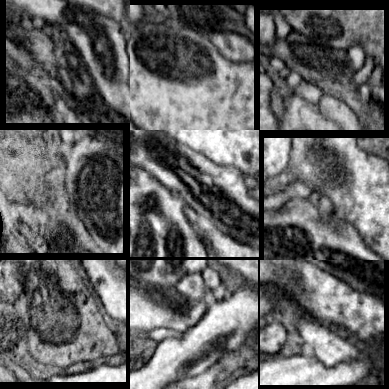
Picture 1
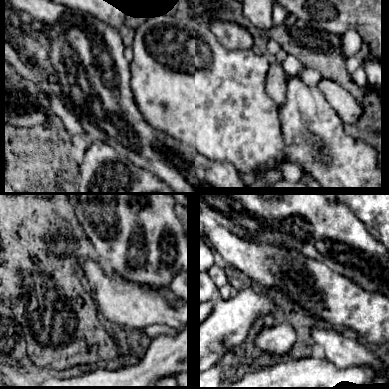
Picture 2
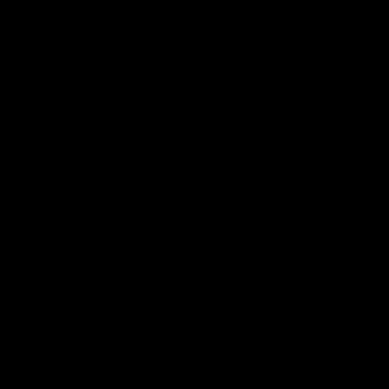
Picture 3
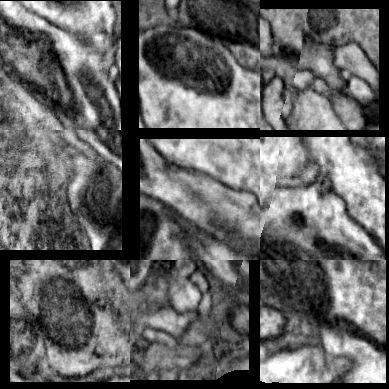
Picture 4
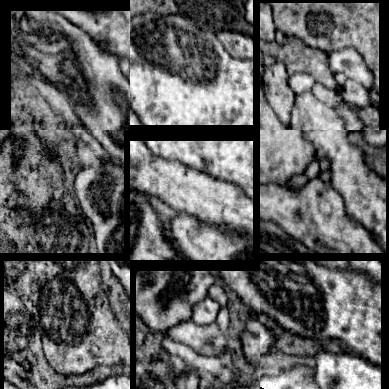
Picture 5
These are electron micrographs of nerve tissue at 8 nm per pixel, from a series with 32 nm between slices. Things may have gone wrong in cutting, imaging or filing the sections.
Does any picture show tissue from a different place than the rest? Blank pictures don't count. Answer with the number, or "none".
none

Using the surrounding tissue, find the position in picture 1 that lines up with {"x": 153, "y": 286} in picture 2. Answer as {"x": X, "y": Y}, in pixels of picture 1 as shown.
{"x": 160, "y": 290}

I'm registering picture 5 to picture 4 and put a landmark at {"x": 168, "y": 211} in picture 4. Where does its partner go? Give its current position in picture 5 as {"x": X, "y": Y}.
{"x": 154, "y": 203}

